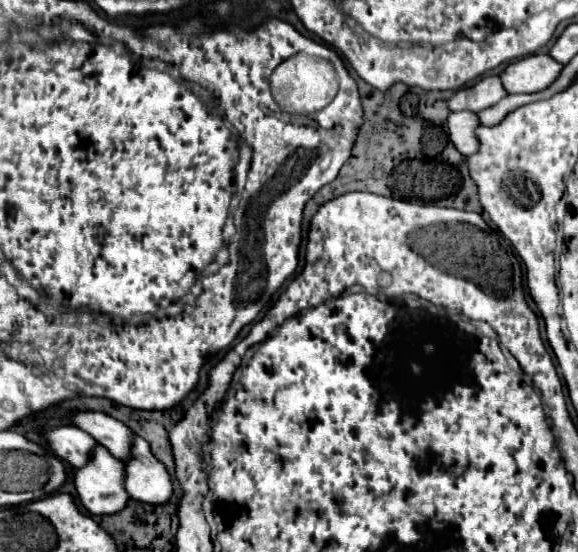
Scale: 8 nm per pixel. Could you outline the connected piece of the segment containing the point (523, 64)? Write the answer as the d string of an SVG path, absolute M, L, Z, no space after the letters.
M533 54L509 64L501 72L501 82L509 94L533 94L553 84L559 74L559 62L547 54Z

